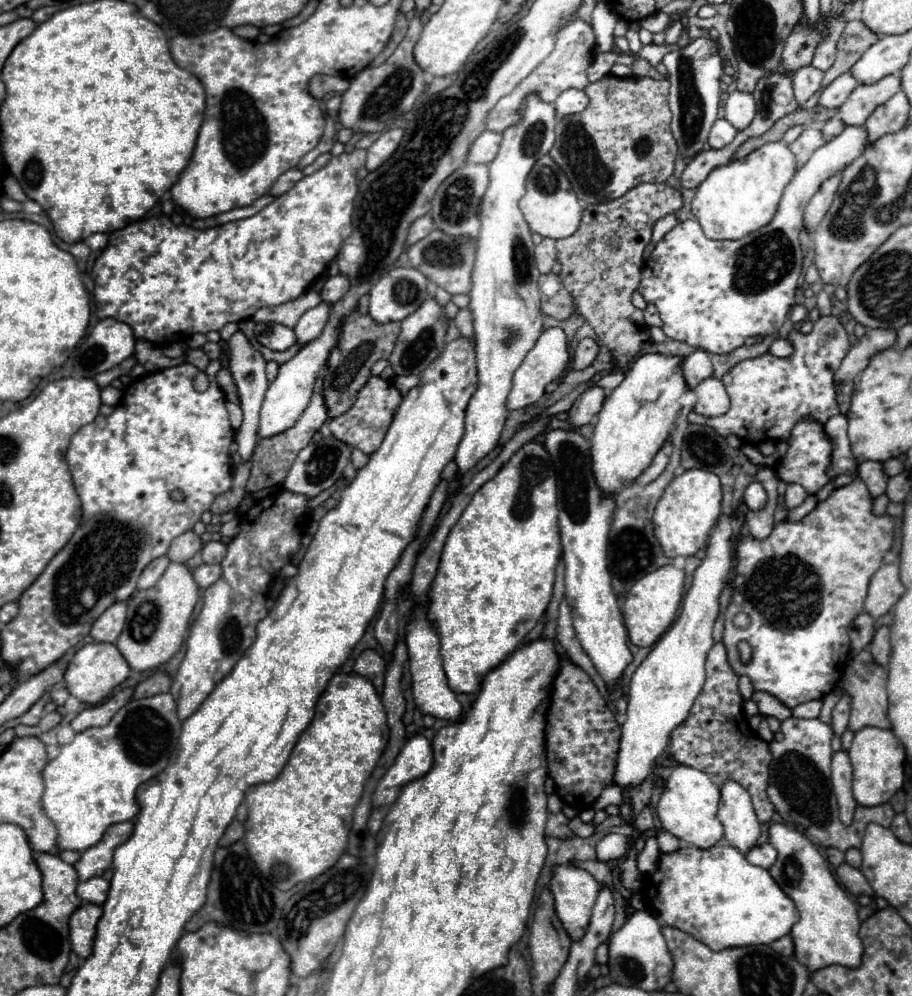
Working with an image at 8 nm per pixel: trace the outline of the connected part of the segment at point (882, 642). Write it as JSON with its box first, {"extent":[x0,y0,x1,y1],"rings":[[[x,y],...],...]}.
{"extent":[870,626,890,666],"rings":[[[886,626],[878,628],[872,642],[870,642],[870,652],[874,656],[874,660],[880,664],[880,666],[886,666],[888,664],[888,658],[890,658],[890,640],[888,640],[888,634],[890,630]]]}

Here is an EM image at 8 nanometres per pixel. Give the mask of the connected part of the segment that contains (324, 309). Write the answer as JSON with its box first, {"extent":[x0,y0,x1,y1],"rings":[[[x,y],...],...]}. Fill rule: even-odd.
{"extent":[294,302,330,346],"rings":[[[320,302],[316,308],[308,310],[308,312],[298,320],[298,324],[296,324],[296,328],[294,328],[294,334],[296,334],[296,342],[298,342],[300,346],[306,346],[310,340],[314,340],[314,338],[320,336],[322,328],[324,328],[324,324],[326,324],[326,320],[328,320],[328,310],[330,310],[330,306],[324,304],[324,302]]]}

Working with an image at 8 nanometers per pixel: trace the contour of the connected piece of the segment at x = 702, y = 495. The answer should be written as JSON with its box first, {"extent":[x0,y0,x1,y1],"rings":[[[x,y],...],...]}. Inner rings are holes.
{"extent":[654,470,722,558],"rings":[[[686,470],[676,476],[664,490],[654,510],[654,534],[668,558],[694,556],[706,546],[708,534],[720,516],[722,488],[720,478],[708,470]]]}

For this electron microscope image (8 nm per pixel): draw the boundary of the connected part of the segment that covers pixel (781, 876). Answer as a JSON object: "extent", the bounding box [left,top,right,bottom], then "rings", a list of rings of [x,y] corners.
{"extent":[768,824,864,972],"rings":[[[786,824],[770,826],[770,844],[778,850],[778,860],[768,870],[776,884],[788,898],[794,900],[800,914],[792,926],[790,936],[794,940],[794,958],[800,960],[810,972],[838,964],[844,968],[858,968],[862,964],[864,944],[858,936],[860,918],[858,906],[836,884],[834,876],[816,846],[796,828]]]}

